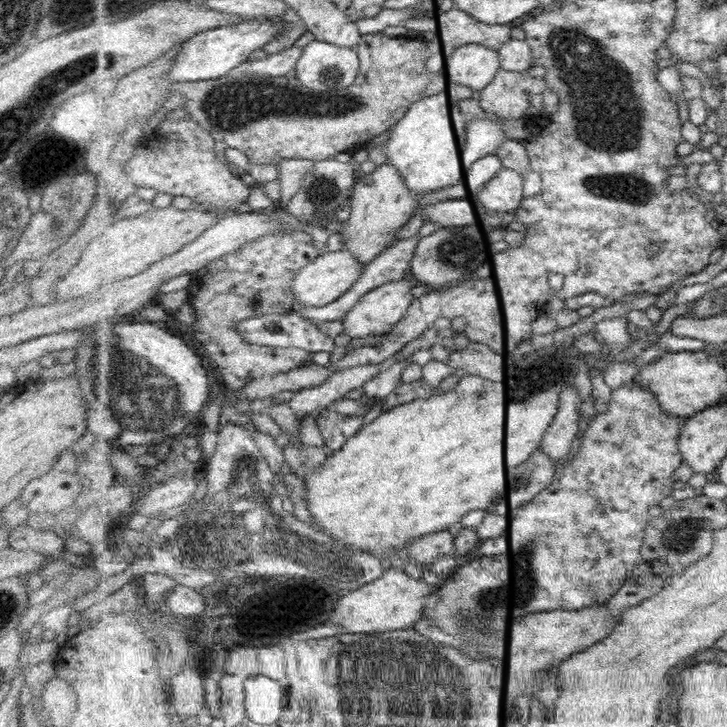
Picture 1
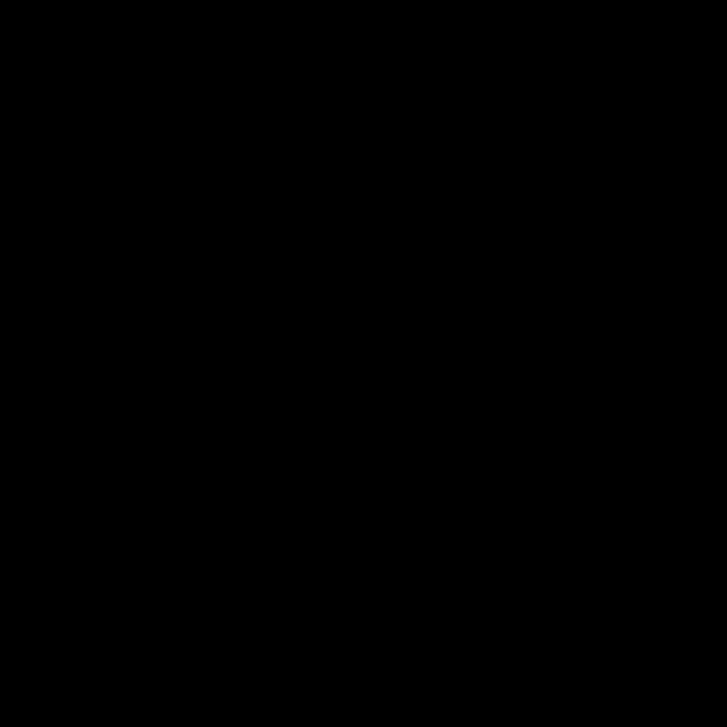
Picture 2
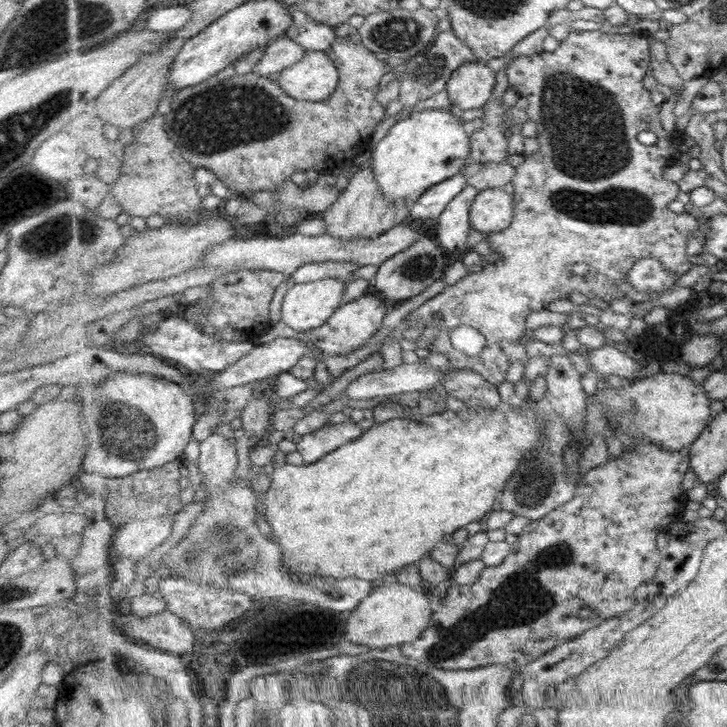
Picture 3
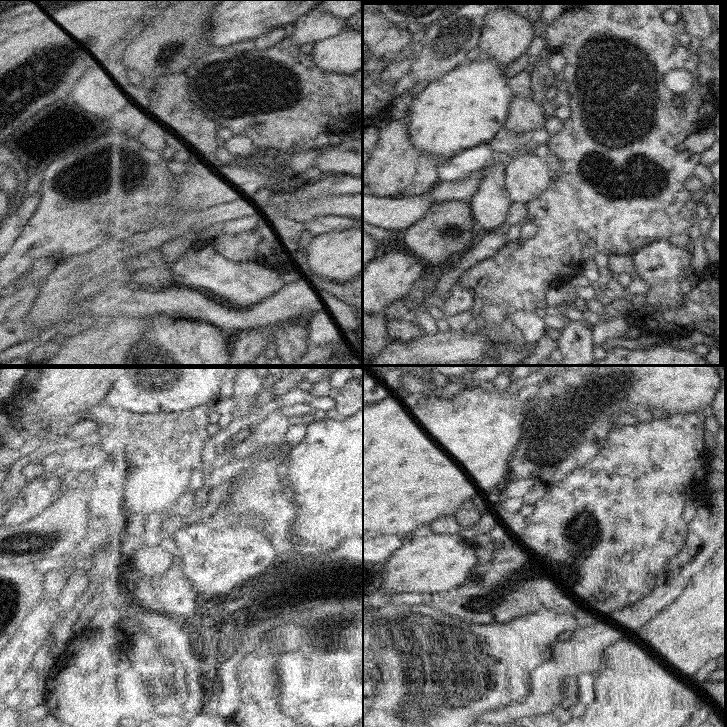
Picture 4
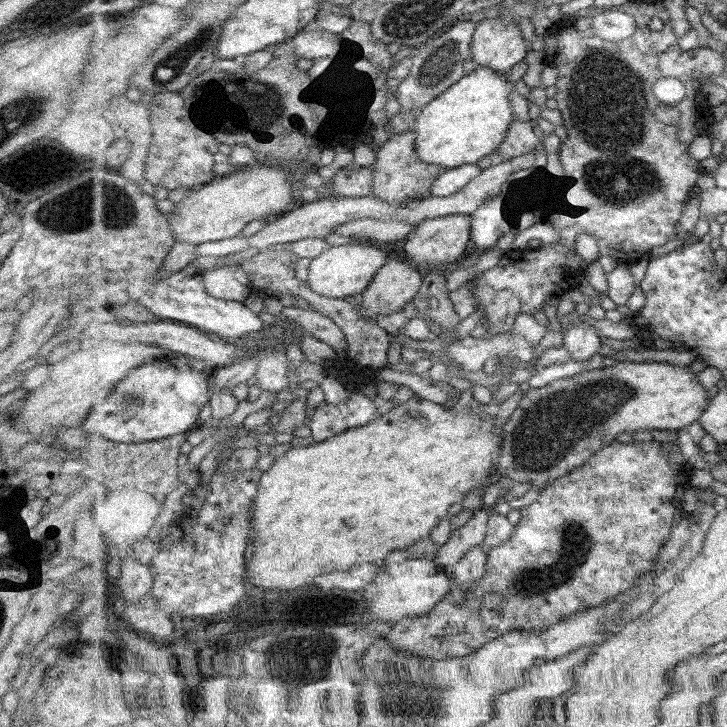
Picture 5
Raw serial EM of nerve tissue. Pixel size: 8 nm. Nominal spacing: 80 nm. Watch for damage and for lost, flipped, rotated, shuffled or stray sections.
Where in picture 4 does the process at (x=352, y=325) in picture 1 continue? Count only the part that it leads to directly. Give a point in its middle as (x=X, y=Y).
(x=395, y=272)

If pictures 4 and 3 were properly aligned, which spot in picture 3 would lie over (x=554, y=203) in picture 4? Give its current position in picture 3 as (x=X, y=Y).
(x=528, y=230)

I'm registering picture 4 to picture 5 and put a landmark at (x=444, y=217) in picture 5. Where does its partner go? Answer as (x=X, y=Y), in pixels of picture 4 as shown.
(x=448, y=201)

